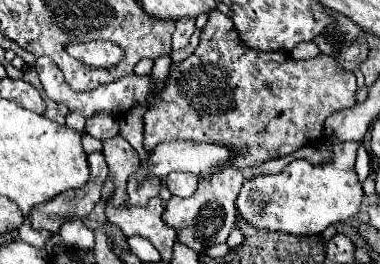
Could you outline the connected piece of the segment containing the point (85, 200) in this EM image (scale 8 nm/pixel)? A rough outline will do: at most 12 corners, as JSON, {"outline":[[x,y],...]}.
{"outline":[[101,152],[87,158],[83,188],[33,206],[35,230],[55,234],[63,220],[85,218],[101,200],[109,172]]}

